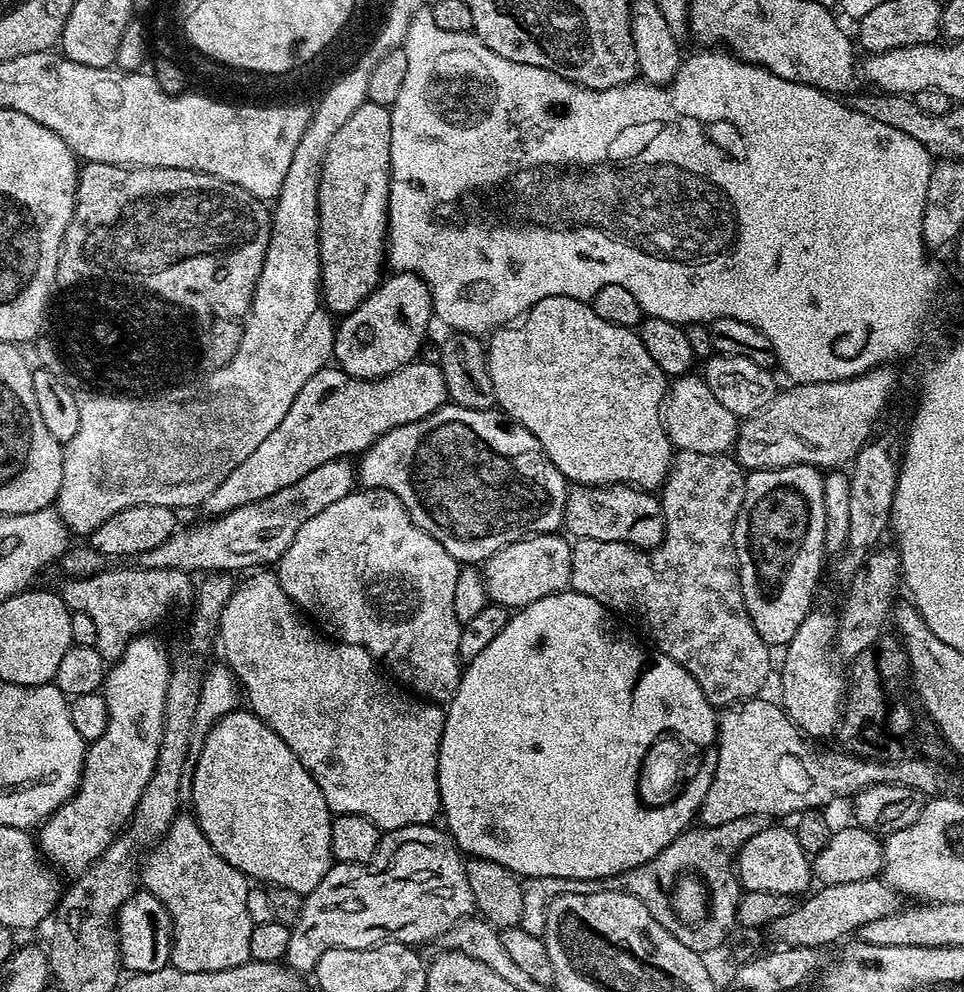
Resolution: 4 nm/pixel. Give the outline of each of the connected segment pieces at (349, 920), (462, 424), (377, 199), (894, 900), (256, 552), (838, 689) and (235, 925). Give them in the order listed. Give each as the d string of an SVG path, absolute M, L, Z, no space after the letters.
M415 824L384 832L378 850L364 864L333 863L326 878L322 878L322 882L318 882L318 886L304 896L302 914L291 925L286 957L288 967L301 974L311 973L318 958L322 958L326 950L335 948L362 950L391 943L421 946L431 940L439 941L455 924L471 917L476 904L471 896L470 883L467 882L465 857L447 831L443 827L436 827L432 824Z
M449 402L434 414L430 414L418 422L410 422L406 426L398 426L386 434L382 434L382 438L378 438L370 447L365 449L359 460L359 483L361 480L366 486L365 489L383 490L396 496L398 502L402 502L402 506L410 514L413 524L417 524L422 530L426 530L426 534L430 534L430 538L442 542L444 549L464 566L479 565L481 562L490 559L499 548L505 548L507 544L524 540L527 536L547 536L559 533L564 528L564 507L566 506L569 489L564 475L554 466L554 462L550 462L550 458L542 450L542 442L538 442L538 438L534 438L534 434L527 432L517 420L510 419L505 412L499 410L491 408L470 410Z
M366 102L354 114L350 122L334 134L320 166L318 190L318 214L320 215L320 287L322 303L329 313L352 312L372 292L381 279L380 267L386 264L388 238L388 195L390 194L390 130L392 113L388 108Z
M880 878L826 884L817 889L816 893L813 891L805 895L790 914L782 914L782 918L774 918L774 922L768 924L767 935L772 935L780 943L777 945L784 948L823 949L824 944L851 937L862 926L866 926L866 922L874 922L874 918L886 918L888 914L894 914L902 904L898 893Z
M351 459L331 460L318 470L310 470L306 478L298 478L294 486L270 494L258 502L238 506L234 510L215 518L204 518L201 524L192 524L189 528L181 527L162 546L154 546L146 554L138 557L141 568L177 568L189 574L211 574L227 572L236 574L239 568L256 570L261 566L275 565L286 554L294 534L302 530L305 522L310 522L314 514L322 514L326 506L334 506L353 491L354 464Z
M813 610L798 626L798 634L783 649L784 665L779 665L779 703L797 728L809 738L828 736L842 724L842 709L846 704L846 676L834 655L837 617Z
M177 815L168 831L159 837L158 843L151 849L153 852L144 860L144 869L139 869L138 880L143 891L154 894L162 902L162 906L166 906L172 919L171 967L183 972L230 970L252 959L250 934L253 923L250 910L246 910L250 880L243 872L230 866L230 862L226 862L226 858L222 858L218 850L214 850L195 815L187 815Z

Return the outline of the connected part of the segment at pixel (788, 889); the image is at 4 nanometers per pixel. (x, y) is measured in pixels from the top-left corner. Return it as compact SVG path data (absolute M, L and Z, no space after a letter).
M769 826L754 834L754 838L750 838L740 848L734 861L734 871L744 892L764 890L766 894L782 894L793 898L807 893L808 883L814 880L809 853L798 846L798 838L791 827Z

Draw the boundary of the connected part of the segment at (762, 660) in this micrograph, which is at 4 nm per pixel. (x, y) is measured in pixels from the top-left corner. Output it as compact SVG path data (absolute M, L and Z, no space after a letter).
M677 451L664 487L658 492L664 511L664 541L654 549L645 550L626 542L598 542L598 538L586 538L572 544L570 558L571 591L594 598L594 602L617 617L633 616L656 643L653 644L655 651L674 658L678 666L685 668L717 710L759 697L768 675L774 672L769 645L750 622L736 561L732 531L744 501L745 479L745 469L731 455Z

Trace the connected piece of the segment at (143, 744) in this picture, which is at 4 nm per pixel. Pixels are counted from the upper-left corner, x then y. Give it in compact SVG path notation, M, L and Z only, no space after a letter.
M156 634L137 636L120 655L120 659L107 669L102 689L108 711L106 734L87 745L84 772L80 775L80 785L76 787L76 792L39 825L38 845L43 859L49 865L57 864L62 871L69 872L69 877L75 878L85 872L112 845L121 829L131 821L137 806L140 805L140 796L146 790L156 769L158 746L162 746L164 707L168 683L172 678L173 661L168 660L168 652L164 649L163 642L152 635Z

